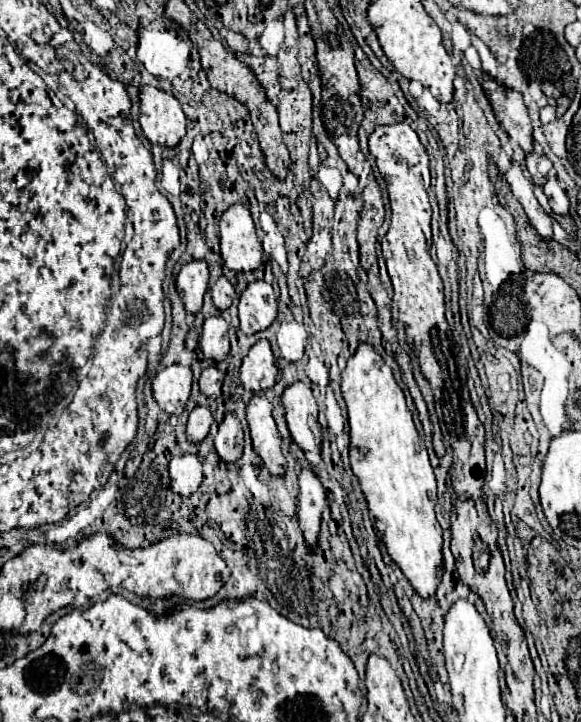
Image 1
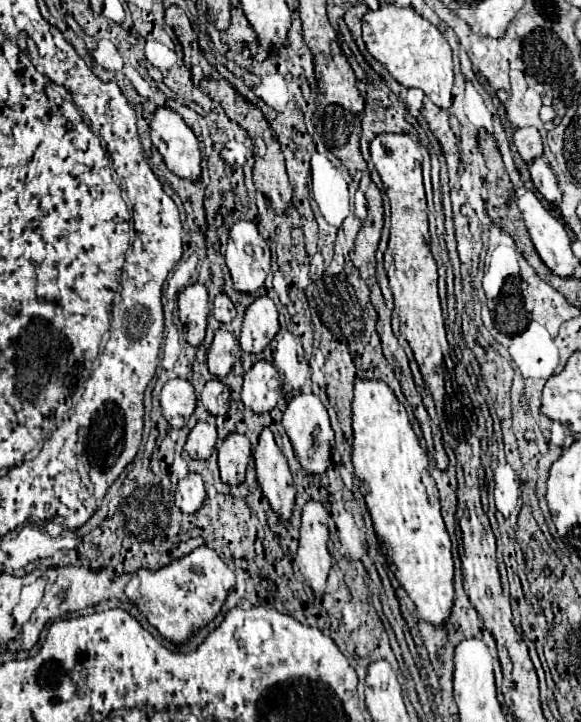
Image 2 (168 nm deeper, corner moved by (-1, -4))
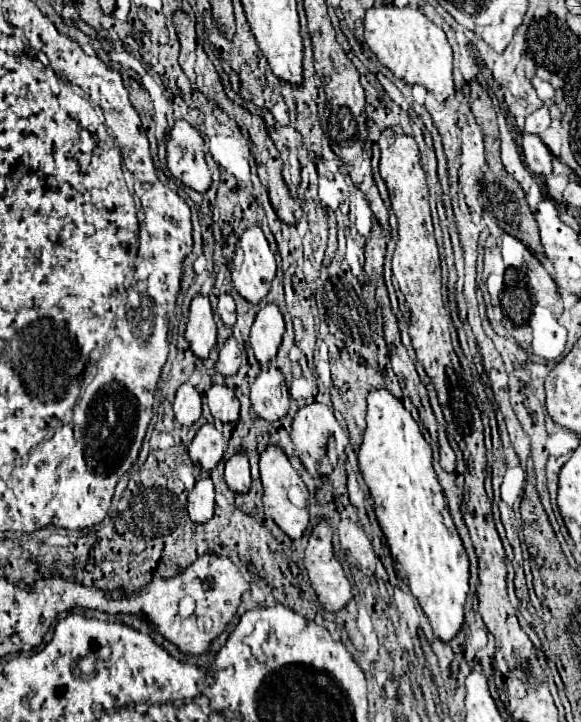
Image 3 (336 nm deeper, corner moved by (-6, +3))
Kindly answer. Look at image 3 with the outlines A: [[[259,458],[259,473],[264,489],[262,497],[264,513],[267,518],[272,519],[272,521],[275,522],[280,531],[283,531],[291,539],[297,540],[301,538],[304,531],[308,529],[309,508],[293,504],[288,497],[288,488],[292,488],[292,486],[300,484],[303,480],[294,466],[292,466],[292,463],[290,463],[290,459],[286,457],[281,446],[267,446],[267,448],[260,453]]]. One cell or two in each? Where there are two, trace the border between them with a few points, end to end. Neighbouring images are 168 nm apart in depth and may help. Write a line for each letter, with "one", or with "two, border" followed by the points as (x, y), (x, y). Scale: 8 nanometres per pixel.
A: one

